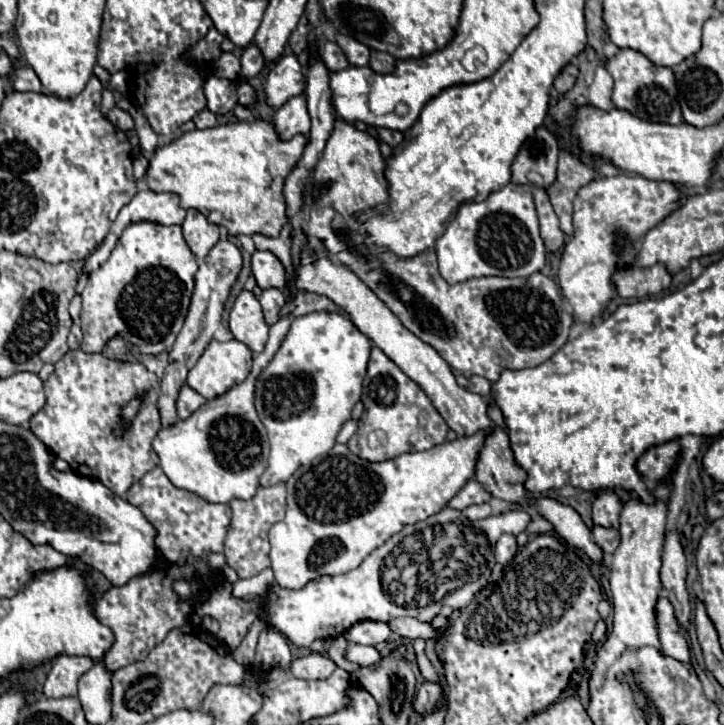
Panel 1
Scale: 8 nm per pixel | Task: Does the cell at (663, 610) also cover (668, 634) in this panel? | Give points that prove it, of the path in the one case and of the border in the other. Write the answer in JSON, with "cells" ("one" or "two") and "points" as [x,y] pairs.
{"cells":"one","points":[[661,623]]}

